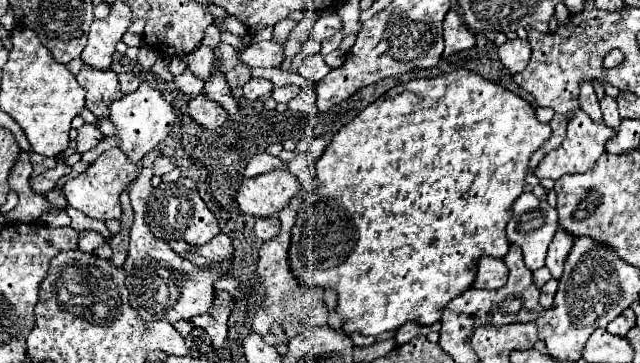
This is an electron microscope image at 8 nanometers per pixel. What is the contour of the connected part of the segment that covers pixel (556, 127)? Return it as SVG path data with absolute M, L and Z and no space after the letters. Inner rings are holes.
M556 113L554 119L550 121L552 137L550 137L550 139L532 155L532 159L530 159L530 171L534 171L534 167L536 167L552 149L560 147L560 143L564 141L564 135L566 135L566 125L568 125L568 119L566 119L564 115L560 115L560 113Z

